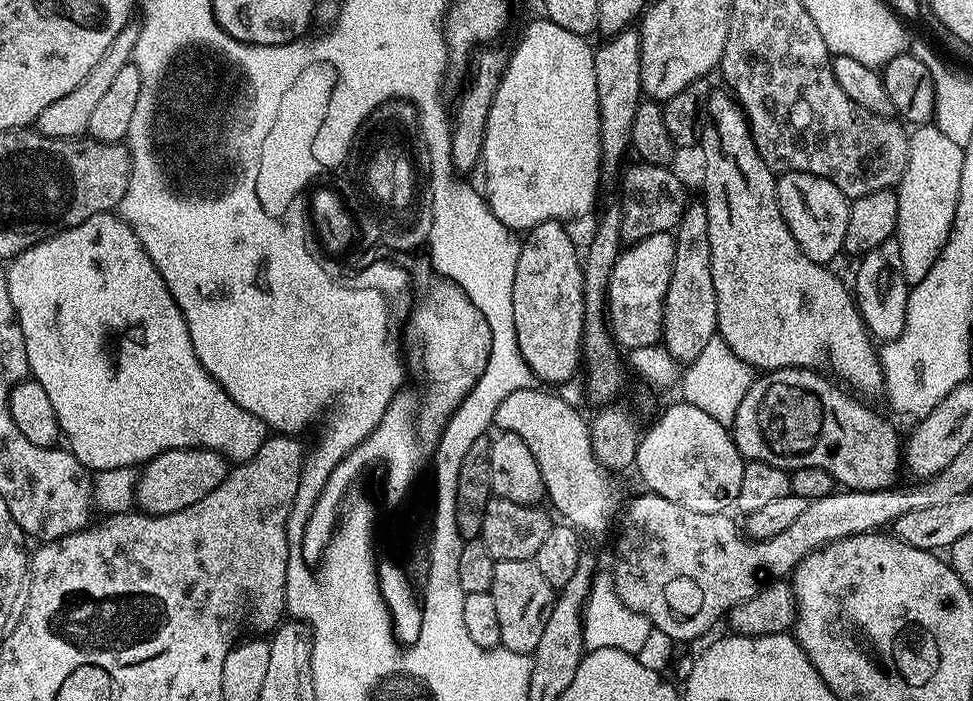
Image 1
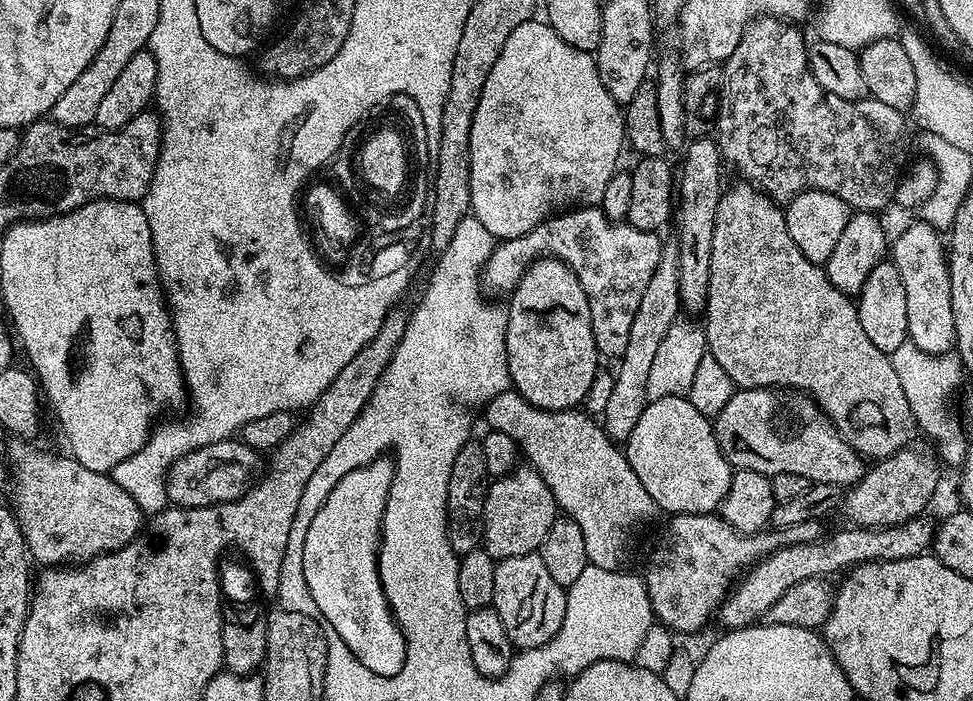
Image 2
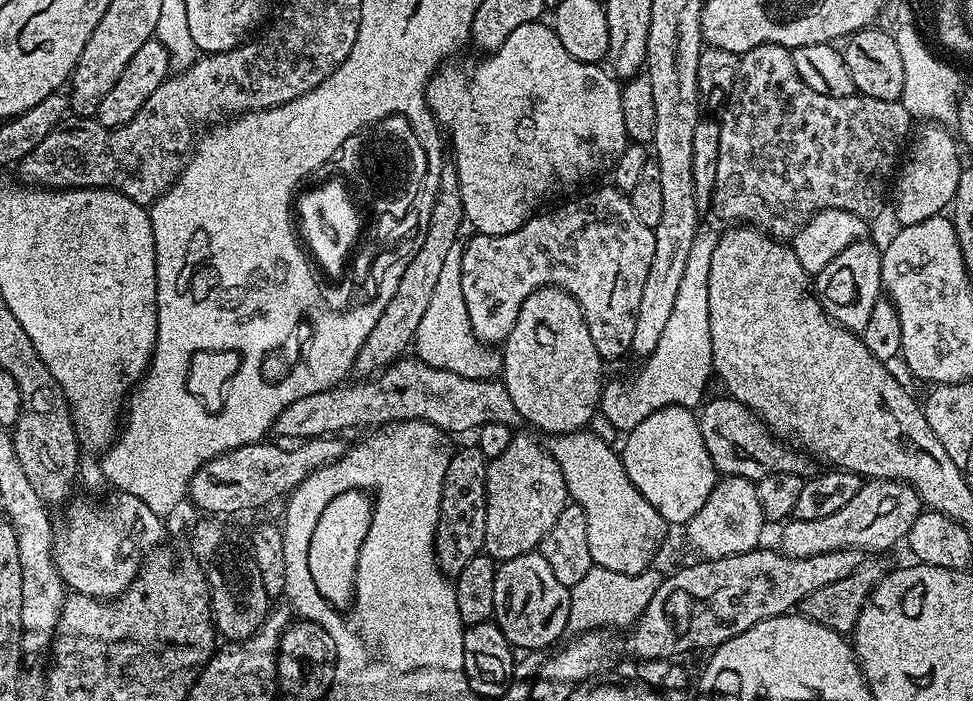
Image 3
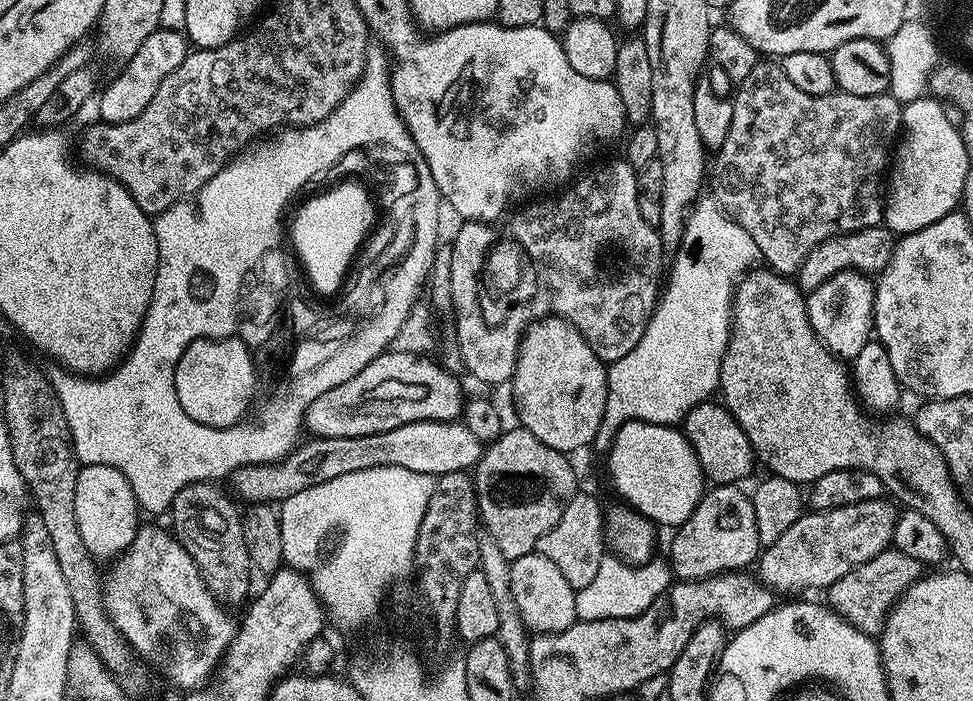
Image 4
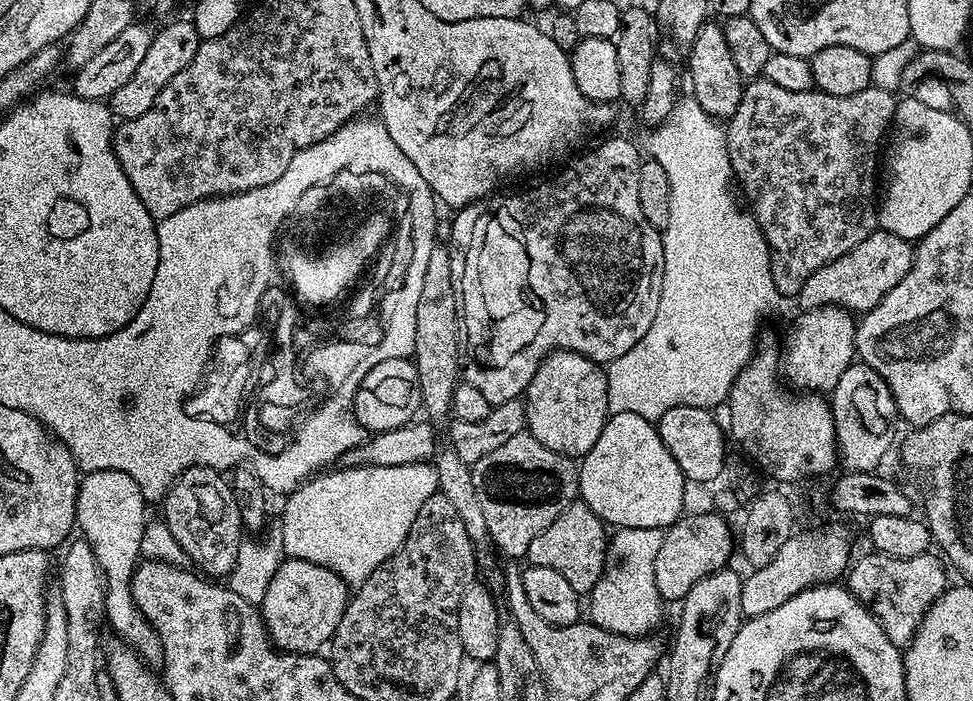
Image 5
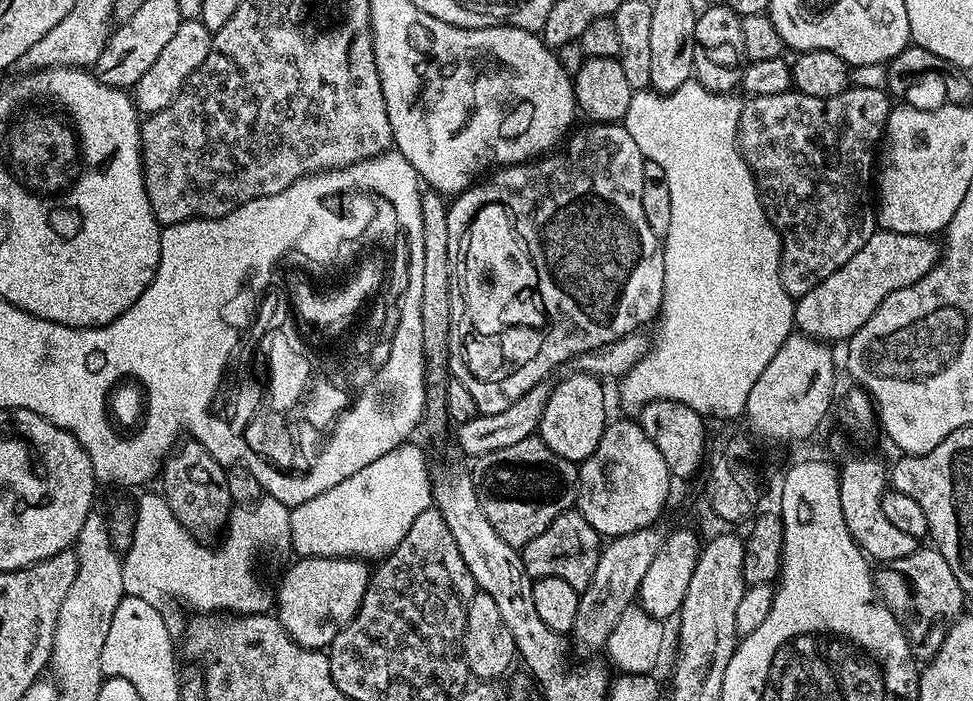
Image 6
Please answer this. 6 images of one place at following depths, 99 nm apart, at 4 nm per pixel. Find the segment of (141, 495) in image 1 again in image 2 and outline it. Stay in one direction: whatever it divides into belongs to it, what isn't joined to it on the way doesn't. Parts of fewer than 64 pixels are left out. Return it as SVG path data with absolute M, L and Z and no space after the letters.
M240 438L210 442L206 446L196 448L170 466L166 478L169 505L177 508L197 508L238 499L242 493L248 491L257 475L256 460L258 454Z

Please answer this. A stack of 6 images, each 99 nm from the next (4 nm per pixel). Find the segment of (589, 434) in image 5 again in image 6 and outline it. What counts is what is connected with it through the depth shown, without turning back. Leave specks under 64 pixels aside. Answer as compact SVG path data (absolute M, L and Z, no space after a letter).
M573 371L571 375L561 384L552 384L552 393L542 414L538 436L546 446L550 446L550 450L554 450L554 454L573 462L582 462L594 454L610 415L604 409L605 385L597 377L588 376L585 372Z

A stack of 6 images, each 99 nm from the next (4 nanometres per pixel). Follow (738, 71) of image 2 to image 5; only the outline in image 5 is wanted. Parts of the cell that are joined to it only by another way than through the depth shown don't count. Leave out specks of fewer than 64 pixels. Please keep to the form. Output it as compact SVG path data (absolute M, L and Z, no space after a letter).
M756 78L745 87L742 94L742 102L738 102L738 110L734 110L731 120L727 121L728 153L730 154L730 166L735 183L739 191L744 191L743 199L748 199L747 207L752 216L758 222L762 234L768 243L768 249L772 255L772 277L777 293L782 297L799 297L802 286L806 286L806 278L814 274L822 266L834 262L834 258L842 258L858 242L862 242L871 232L878 228L878 157L882 152L882 145L892 127L892 115L896 113L897 97L893 93L881 88L870 86L853 96L831 96L819 90L810 92L795 92L794 90L782 90L782 86L774 86L774 82L763 78Z

